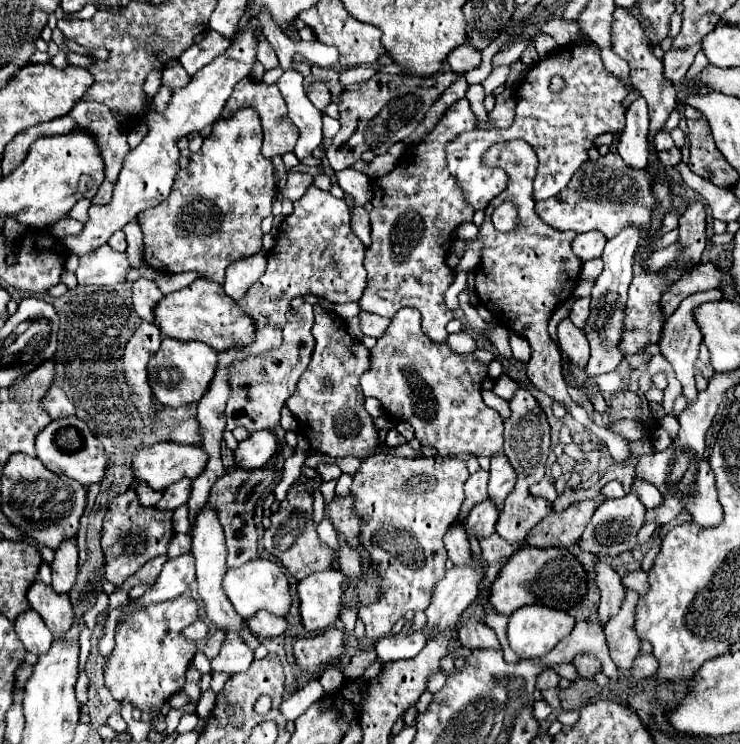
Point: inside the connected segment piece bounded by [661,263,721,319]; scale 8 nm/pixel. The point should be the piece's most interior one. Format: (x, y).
(704, 276)

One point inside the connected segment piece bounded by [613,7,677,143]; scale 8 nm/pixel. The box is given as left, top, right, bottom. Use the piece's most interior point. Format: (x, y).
(629, 41)

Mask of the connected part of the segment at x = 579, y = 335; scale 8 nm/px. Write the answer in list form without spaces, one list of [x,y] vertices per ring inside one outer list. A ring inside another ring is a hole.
[[[569,317],[561,319],[557,325],[557,335],[559,335],[559,345],[567,353],[571,365],[585,369],[589,361],[589,341],[581,329],[577,329]]]

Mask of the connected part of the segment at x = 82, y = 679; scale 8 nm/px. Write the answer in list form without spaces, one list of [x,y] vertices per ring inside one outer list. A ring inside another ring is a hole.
[[[85,669],[79,671],[75,689],[77,689],[77,705],[79,705],[79,709],[81,709],[81,707],[85,705],[85,701],[87,701],[87,693],[89,693],[89,677],[87,677],[87,671],[85,671]]]

